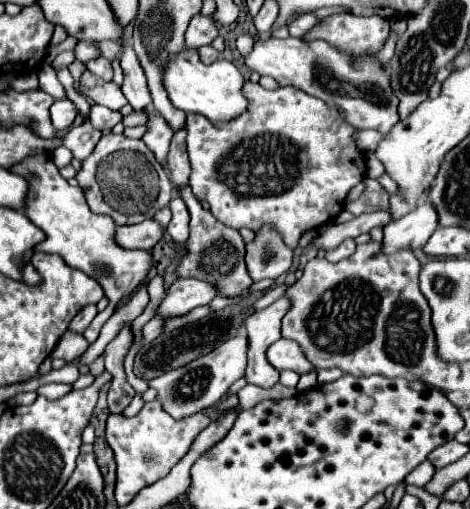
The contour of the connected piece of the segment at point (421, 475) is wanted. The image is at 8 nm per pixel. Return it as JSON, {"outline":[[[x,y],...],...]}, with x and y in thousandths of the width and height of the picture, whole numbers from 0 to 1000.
{"outline":[[[904,904],[904,908],[896,908],[866,939],[862,939],[862,947],[866,951],[883,951],[883,955],[904,955],[917,939],[921,939],[921,916],[917,916],[917,908],[913,904]]]}

